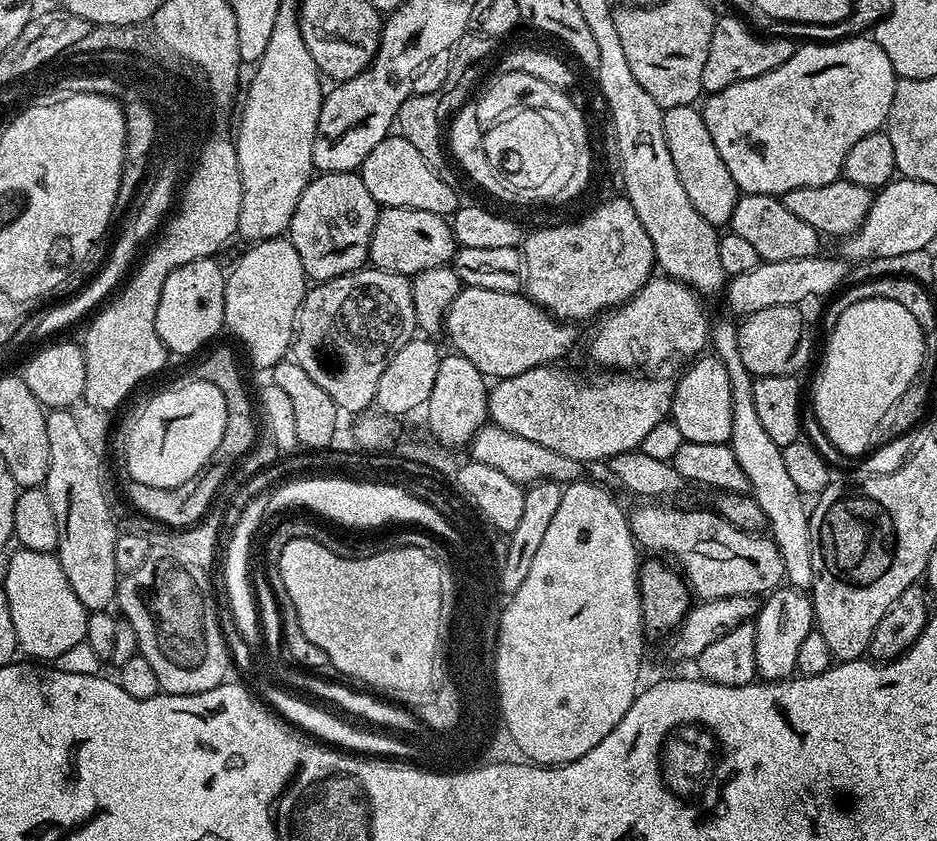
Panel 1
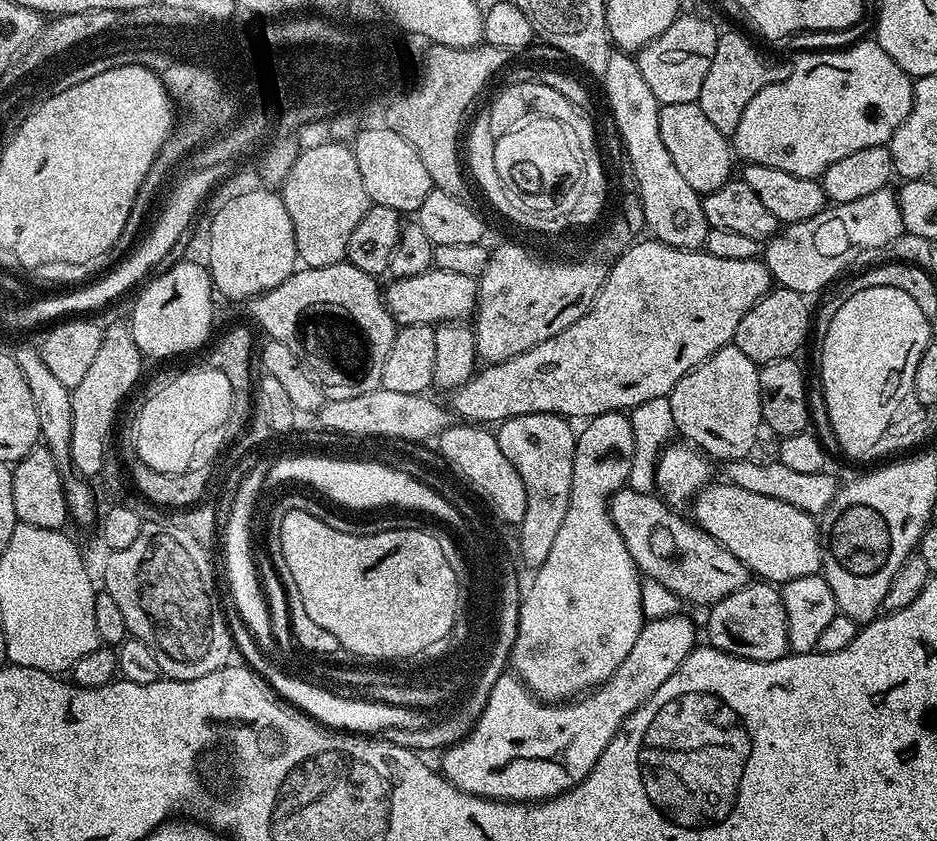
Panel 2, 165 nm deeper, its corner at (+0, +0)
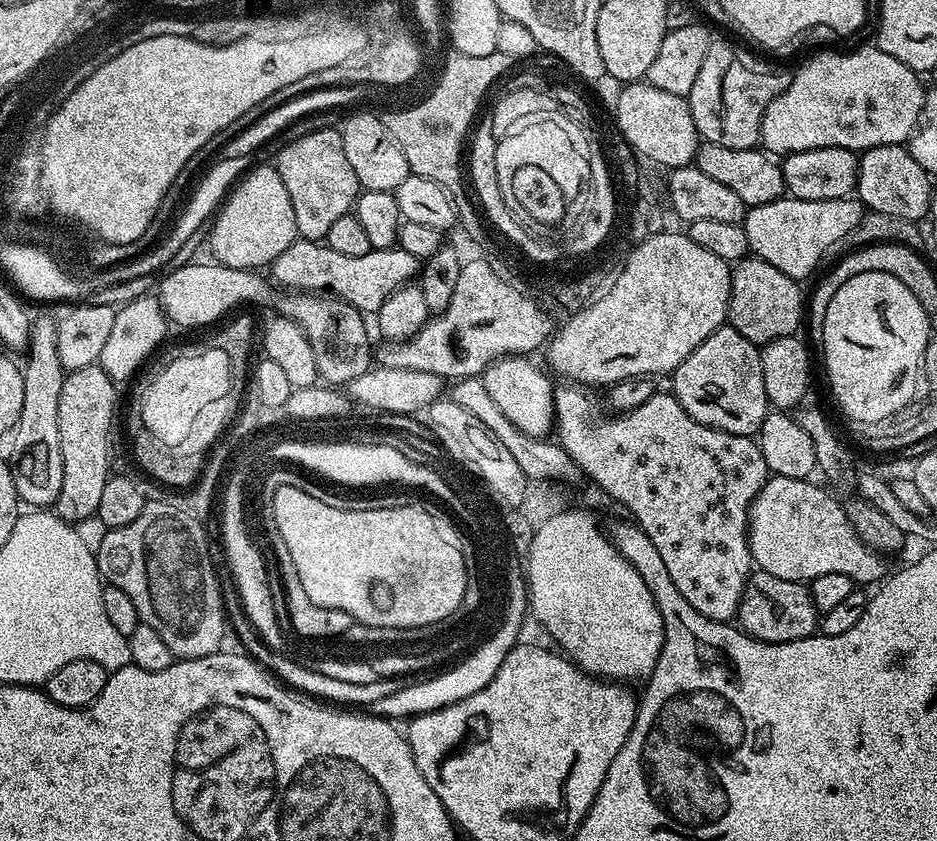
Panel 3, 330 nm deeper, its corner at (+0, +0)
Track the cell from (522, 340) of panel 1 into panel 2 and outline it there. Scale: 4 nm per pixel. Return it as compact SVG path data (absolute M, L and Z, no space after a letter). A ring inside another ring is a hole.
M435 266L410 278L393 279L389 288L383 289L384 303L397 325L445 324L447 320L467 321L475 313L477 281L466 274L450 274Z

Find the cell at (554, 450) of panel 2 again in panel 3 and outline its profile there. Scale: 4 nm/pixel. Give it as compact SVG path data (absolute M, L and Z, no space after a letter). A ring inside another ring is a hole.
M509 355L489 365L482 373L482 379L495 406L502 410L523 435L543 440L554 432L556 407L552 401L554 386L531 364L527 355Z

